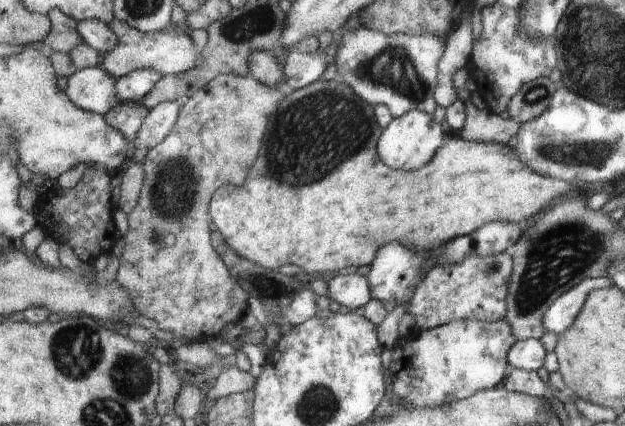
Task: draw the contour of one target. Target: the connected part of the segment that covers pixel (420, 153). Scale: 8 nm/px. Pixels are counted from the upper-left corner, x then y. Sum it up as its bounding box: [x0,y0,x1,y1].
[378,110,443,170]

